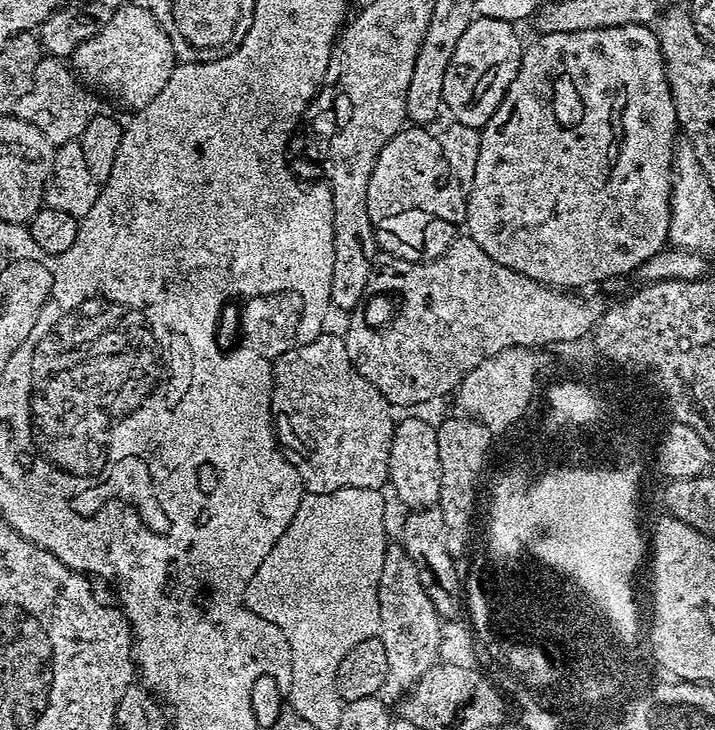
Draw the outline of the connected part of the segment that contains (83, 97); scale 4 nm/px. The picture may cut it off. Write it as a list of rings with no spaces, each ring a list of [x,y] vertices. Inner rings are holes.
[[[41,55],[34,74],[34,86],[30,86],[30,91],[18,102],[14,115],[22,122],[42,130],[44,137],[54,146],[79,140],[90,115],[88,96],[80,86],[82,84],[76,72],[61,57]]]

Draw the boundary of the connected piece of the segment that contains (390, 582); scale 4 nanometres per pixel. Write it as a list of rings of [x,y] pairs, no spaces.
[[[398,542],[385,545],[376,602],[379,608],[379,638],[385,647],[389,677],[402,688],[412,687],[436,662],[440,616],[429,596],[422,590],[414,562],[410,561],[410,556]]]

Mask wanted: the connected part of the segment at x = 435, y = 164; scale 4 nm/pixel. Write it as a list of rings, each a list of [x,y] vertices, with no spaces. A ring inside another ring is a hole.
[[[408,126],[384,147],[376,160],[374,174],[370,174],[368,213],[376,231],[379,251],[388,252],[403,260],[437,260],[452,245],[452,241],[461,235],[462,225],[468,218],[468,198],[458,179],[451,173],[435,135],[432,137],[423,127]]]

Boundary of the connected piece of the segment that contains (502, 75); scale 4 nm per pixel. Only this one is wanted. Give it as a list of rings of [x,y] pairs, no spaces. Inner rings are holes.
[[[477,15],[476,19],[470,22],[466,34],[458,38],[454,58],[450,58],[450,66],[446,66],[446,78],[442,82],[443,107],[449,112],[449,117],[453,121],[479,130],[483,129],[486,122],[490,122],[494,110],[498,110],[502,98],[510,90],[510,82],[514,82],[524,57],[525,45],[520,44],[520,36],[516,33],[516,28],[517,25],[513,21]]]

